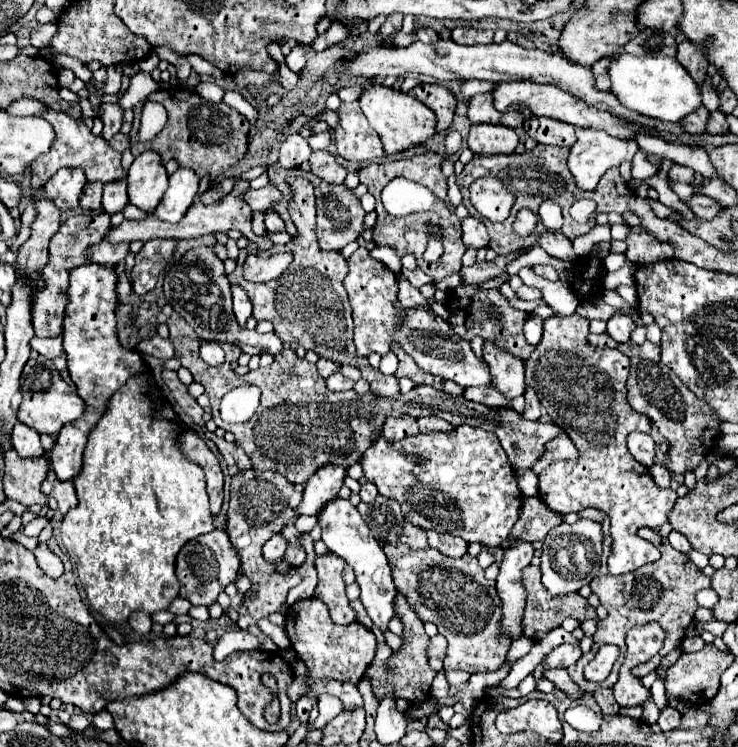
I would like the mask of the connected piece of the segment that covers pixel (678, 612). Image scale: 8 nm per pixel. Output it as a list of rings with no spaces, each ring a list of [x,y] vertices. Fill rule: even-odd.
[[[595,508],[581,510],[579,516],[599,522],[602,528],[603,554],[601,556],[601,566],[599,574],[591,580],[589,586],[591,586],[593,594],[599,596],[599,600],[601,600],[601,604],[607,608],[609,616],[599,622],[597,632],[595,632],[595,636],[593,636],[595,644],[593,644],[593,648],[589,650],[589,654],[583,654],[577,664],[573,664],[573,666],[567,668],[567,672],[569,672],[571,680],[573,680],[581,690],[593,694],[597,688],[613,688],[613,682],[617,682],[619,669],[626,651],[625,634],[627,634],[627,630],[633,628],[633,626],[643,626],[643,624],[653,622],[653,620],[659,622],[661,628],[663,628],[663,632],[665,632],[665,646],[661,648],[661,652],[659,652],[655,658],[651,658],[649,662],[639,664],[637,668],[633,668],[633,674],[637,674],[637,678],[643,678],[645,674],[657,670],[661,658],[667,656],[667,654],[677,646],[677,642],[683,638],[685,630],[693,624],[693,620],[695,620],[695,610],[699,608],[699,604],[697,604],[697,600],[695,600],[697,590],[709,588],[711,584],[709,584],[709,578],[703,576],[701,570],[687,558],[687,554],[677,552],[667,540],[659,538],[659,534],[657,534],[655,530],[651,530],[651,528],[641,528],[641,530],[639,530],[639,536],[645,538],[645,540],[649,540],[649,542],[653,542],[653,546],[661,552],[661,558],[659,558],[657,562],[653,562],[653,564],[645,564],[643,568],[639,568],[639,570],[635,570],[635,572],[629,572],[629,574],[623,574],[623,576],[613,576],[613,574],[609,574],[607,559],[609,556],[610,543],[612,542],[610,537],[609,516],[603,514],[603,512],[599,512],[599,510],[595,510]],[[603,644],[615,644],[615,646],[619,646],[620,655],[618,661],[616,661],[613,666],[613,670],[611,670],[611,674],[609,674],[609,678],[607,678],[605,682],[601,682],[601,684],[593,684],[593,682],[587,682],[587,680],[583,678],[583,668],[593,660],[593,656],[595,656],[597,650],[599,650],[599,646],[603,646]]]

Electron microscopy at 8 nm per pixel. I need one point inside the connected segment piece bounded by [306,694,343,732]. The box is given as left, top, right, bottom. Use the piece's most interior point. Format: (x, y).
(329, 706)

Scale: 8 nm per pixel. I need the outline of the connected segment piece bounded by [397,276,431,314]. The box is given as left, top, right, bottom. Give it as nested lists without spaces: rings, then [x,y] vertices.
[[[399,276],[399,292],[397,292],[397,312],[403,314],[405,310],[409,308],[425,308],[425,310],[431,310],[429,302],[421,296],[421,292],[417,288],[413,288],[409,284],[409,280],[405,280],[403,276]]]

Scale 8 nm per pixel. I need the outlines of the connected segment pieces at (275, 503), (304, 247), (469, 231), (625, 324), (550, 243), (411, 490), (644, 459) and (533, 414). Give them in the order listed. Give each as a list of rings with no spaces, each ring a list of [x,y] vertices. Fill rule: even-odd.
[[[247,470],[233,478],[233,490],[227,508],[227,532],[231,544],[241,556],[243,574],[251,580],[251,590],[245,596],[245,608],[253,620],[261,620],[273,612],[283,612],[287,608],[287,592],[301,582],[301,574],[297,572],[297,568],[289,566],[287,562],[269,564],[261,552],[263,544],[273,534],[281,532],[285,522],[295,516],[299,502],[301,494],[295,492],[293,484],[277,472],[257,474],[255,470]],[[263,476],[267,482],[263,482]]]
[[[287,178],[287,184],[291,186],[293,198],[287,204],[289,216],[293,224],[299,230],[299,236],[293,244],[287,246],[275,246],[273,250],[293,250],[293,262],[291,266],[277,278],[265,284],[253,284],[243,278],[243,262],[249,250],[255,250],[255,244],[239,252],[237,268],[227,274],[229,282],[235,286],[241,286],[249,300],[253,302],[253,318],[255,320],[271,320],[275,324],[275,334],[285,342],[297,342],[305,350],[313,350],[321,358],[333,360],[337,364],[349,364],[361,370],[363,378],[369,382],[371,392],[379,396],[397,396],[399,394],[399,382],[395,376],[385,376],[379,370],[373,370],[369,366],[367,358],[357,356],[353,346],[353,318],[351,318],[351,304],[347,298],[347,292],[343,288],[343,278],[347,276],[347,260],[339,252],[325,252],[319,250],[317,238],[315,238],[315,194],[313,184],[305,178]]]
[[[469,216],[461,222],[461,228],[463,228],[461,240],[463,240],[465,248],[479,250],[479,244],[489,244],[489,234],[481,220],[475,220],[473,216]]]
[[[613,316],[609,322],[607,322],[607,334],[615,340],[615,342],[619,342],[619,344],[623,344],[623,342],[629,342],[631,340],[631,332],[635,330],[635,324],[633,324],[633,320],[629,318],[629,316]]]
[[[545,232],[541,234],[539,238],[539,246],[553,258],[559,258],[559,260],[567,260],[567,262],[575,262],[577,256],[573,252],[573,246],[571,246],[571,240],[567,240],[563,234],[559,232]]]
[[[455,428],[451,432],[429,432],[405,438],[395,444],[387,444],[381,436],[361,458],[363,472],[373,482],[379,494],[397,500],[407,522],[435,532],[447,532],[461,536],[467,542],[479,542],[481,546],[497,548],[511,532],[519,518],[523,496],[517,488],[513,468],[493,432],[481,428]]]
[[[643,432],[629,434],[627,436],[627,448],[643,466],[649,468],[655,464],[655,442],[649,434],[643,434]]]
[[[531,388],[525,392],[525,400],[527,400],[527,406],[525,406],[525,410],[523,410],[521,416],[525,420],[539,420],[539,416],[541,416],[541,404],[537,400],[537,394]]]

